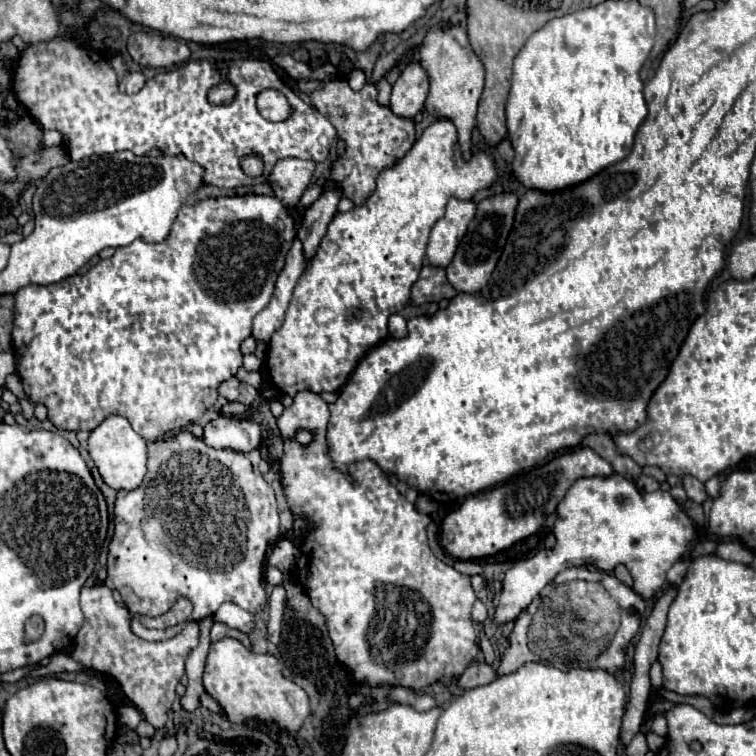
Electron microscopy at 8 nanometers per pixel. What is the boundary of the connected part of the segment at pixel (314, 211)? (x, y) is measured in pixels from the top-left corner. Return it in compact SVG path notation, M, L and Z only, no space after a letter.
M325 190L315 204L305 212L303 218L303 226L297 232L297 238L303 242L303 252L305 252L305 264L311 262L311 258L315 256L315 250L319 248L327 226L331 222L331 218L337 212L337 204L341 200L341 194L337 190Z

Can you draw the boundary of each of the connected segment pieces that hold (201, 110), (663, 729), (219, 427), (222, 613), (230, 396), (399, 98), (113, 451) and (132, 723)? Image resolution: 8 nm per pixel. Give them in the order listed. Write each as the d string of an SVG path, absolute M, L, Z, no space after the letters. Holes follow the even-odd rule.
M81 30L73 38L57 36L49 42L39 42L33 46L27 46L27 50L19 56L19 60L13 62L13 92L17 100L29 110L29 114L43 126L43 130L61 130L65 136L65 146L69 150L71 160L83 160L91 154L113 154L119 150L131 150L137 156L147 154L151 148L159 148L167 156L185 154L189 160L197 162L205 168L205 184L219 186L219 188L239 188L249 184L261 184L267 182L267 176L277 160L281 158L303 158L313 162L323 162L329 156L331 146L337 140L337 132L333 124L319 114L313 106L305 104L289 86L283 84L279 74L275 72L273 64L265 60L233 60L229 62L227 80L235 86L233 102L215 106L207 100L207 94L211 88L221 84L221 74L215 70L211 60L191 60L183 66L171 70L171 72L159 72L155 78L147 80L147 84L137 94L121 94L117 90L117 74L111 68L109 60L95 52L87 50L79 44L79 40L85 40L87 32ZM275 88L283 92L291 104L291 116L283 122L271 122L265 120L255 106L255 98L261 90ZM245 156L259 156L263 160L263 174L257 178L251 178L243 172L241 160Z
M657 712L657 714L653 716L653 720L651 720L651 730L653 730L655 734L659 734L659 736L667 736L667 720L665 720L665 716L663 716L661 712Z
M219 416L205 426L203 440L213 448L233 448L237 452L251 452L265 440L263 428L233 416Z
M225 602L221 604L221 608L213 614L215 622L225 622L229 628L241 630L241 632L251 632L255 626L255 616L245 612L243 608L239 608L233 602Z
M229 378L229 380L221 382L219 396L223 396L223 398L229 400L229 402L233 402L233 400L237 400L237 396L239 396L239 386L241 386L241 382L239 382L237 378Z
M409 62L397 82L393 84L391 94L391 110L397 116L413 118L421 108L429 92L429 74L423 70L419 62Z
M107 416L95 430L89 434L89 456L93 458L103 480L115 490L135 490L141 486L147 472L147 444L131 428L129 420L123 416Z
M121 706L119 708L119 720L125 724L125 726L129 726L129 728L137 728L137 724L141 722L141 714L139 714L139 710L137 708L133 708L133 706Z

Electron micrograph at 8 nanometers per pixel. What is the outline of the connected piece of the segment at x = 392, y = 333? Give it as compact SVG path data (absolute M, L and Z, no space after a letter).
M401 314L389 316L389 338L403 338L407 336L407 324Z

